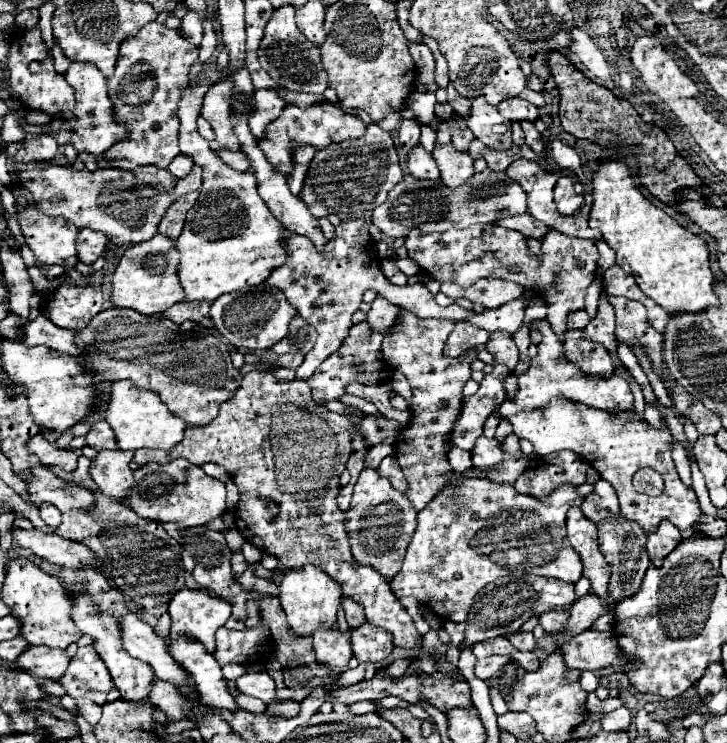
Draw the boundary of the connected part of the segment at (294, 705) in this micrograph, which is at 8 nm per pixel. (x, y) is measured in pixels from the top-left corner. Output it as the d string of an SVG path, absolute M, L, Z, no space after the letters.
M292 700L270 702L268 712L270 714L282 714L282 716L296 716L298 714L298 702L292 702Z

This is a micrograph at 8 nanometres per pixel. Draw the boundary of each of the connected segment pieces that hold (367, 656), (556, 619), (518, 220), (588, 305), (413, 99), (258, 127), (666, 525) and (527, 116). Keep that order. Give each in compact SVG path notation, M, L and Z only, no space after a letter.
M364 622L352 628L352 650L360 662L382 662L392 652L392 634Z
M552 610L552 612L540 616L540 626L542 628L558 628L558 630L562 630L564 622L568 622L568 618L570 618L568 612L556 612L556 610Z
M502 212L494 224L502 226L502 228L514 228L514 230L522 232L524 236L532 236L532 238L538 238L538 240L550 230L546 224L536 220L530 212L524 212L524 214L518 214L518 216L506 216Z
M597 277L588 287L585 296L584 308L591 319L594 318L597 314L599 295L600 295L600 278Z
M412 92L408 98L408 106L412 108L412 112L416 114L420 124L428 124L436 114L434 114L434 106L436 106L436 96L434 94L426 94L426 92Z
M256 90L254 92L254 110L250 114L250 130L256 138L262 138L266 124L280 116L284 100L276 90Z
M660 522L658 530L648 534L648 544L646 544L646 550L648 550L648 556L652 560L654 566L662 566L662 560L676 548L676 544L682 540L680 536L680 530L676 526L672 526L672 522Z
M520 96L504 98L504 102L498 104L498 112L508 120L530 120L530 122L534 122L540 116L538 108L526 100L522 100Z

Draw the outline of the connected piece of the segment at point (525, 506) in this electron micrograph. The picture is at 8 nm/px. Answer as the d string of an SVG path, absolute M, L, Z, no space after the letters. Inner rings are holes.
M452 472L452 482L418 512L418 526L406 550L402 570L392 578L390 588L398 598L414 596L442 620L462 623L478 590L496 578L528 572L576 582L582 576L582 566L580 556L566 540L564 520L568 508L580 504L582 496L576 494L572 484L558 486L546 500L534 500L518 494L510 484L464 478ZM556 522L558 528L554 526ZM536 544L538 548L530 550ZM480 556L494 562L480 562Z

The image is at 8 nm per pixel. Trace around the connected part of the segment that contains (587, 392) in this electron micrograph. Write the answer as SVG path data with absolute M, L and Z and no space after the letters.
M534 320L530 324L530 328L540 332L542 340L538 344L538 354L530 360L530 368L524 374L518 376L518 392L510 400L512 404L540 408L544 402L548 402L556 396L564 396L564 398L570 398L574 402L580 402L580 404L586 404L586 406L592 406L592 408L602 408L602 410L608 410L608 412L622 412L622 410L632 408L634 400L632 400L630 386L620 374L616 374L616 372L610 374L610 376L584 374L576 364L566 360L564 344L554 334L548 320Z

